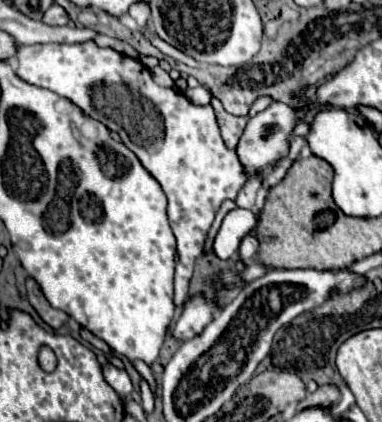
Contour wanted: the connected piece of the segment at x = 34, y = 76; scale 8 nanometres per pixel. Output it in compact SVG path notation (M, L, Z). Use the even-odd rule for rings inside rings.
M94 42L22 46L22 48L18 48L18 72L16 74L28 84L52 90L58 96L64 96L64 98L72 100L88 116L100 120L112 132L118 132L124 146L130 148L138 156L142 166L160 182L160 186L162 186L162 190L166 192L166 198L168 198L170 228L172 228L172 232L174 232L174 236L178 240L178 258L180 258L180 262L176 264L174 304L182 306L186 302L186 296L188 296L188 286L190 286L194 262L202 254L206 234L208 234L208 230L210 230L210 226L214 222L214 216L216 216L220 204L224 200L236 200L238 190L250 178L250 174L242 166L236 150L232 150L232 148L228 148L224 144L214 108L210 104L206 104L206 106L192 104L180 92L176 94L172 88L158 86L152 80L148 68L140 60L124 56L124 54L112 50L112 48L98 48ZM94 88L100 88L98 106L96 106Z

